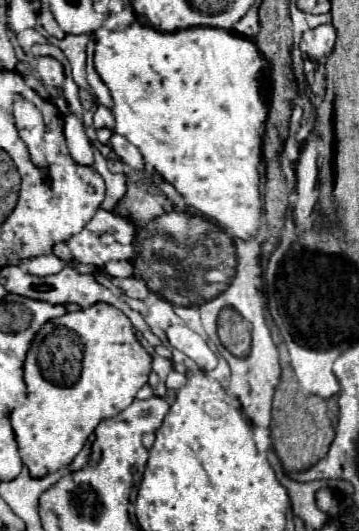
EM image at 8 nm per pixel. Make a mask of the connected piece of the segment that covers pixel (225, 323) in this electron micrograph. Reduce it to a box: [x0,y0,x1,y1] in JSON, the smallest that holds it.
[218,308,248,356]

